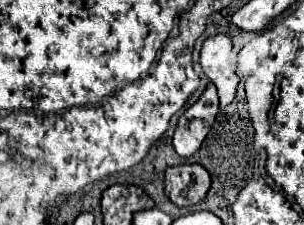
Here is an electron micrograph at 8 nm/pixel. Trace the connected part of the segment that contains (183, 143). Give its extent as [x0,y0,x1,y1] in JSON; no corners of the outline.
[172,83,218,157]

